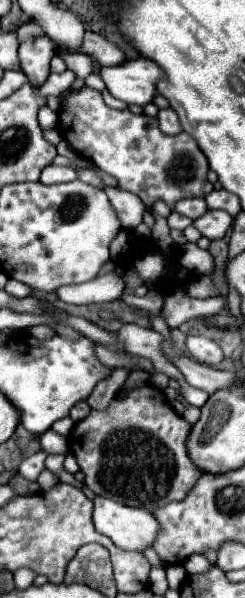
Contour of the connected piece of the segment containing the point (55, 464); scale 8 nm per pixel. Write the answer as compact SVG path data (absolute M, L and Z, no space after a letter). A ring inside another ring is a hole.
M48 455L48 459L46 459L46 469L50 469L52 473L56 473L56 475L60 477L60 481L64 481L64 483L74 483L74 485L76 485L76 479L70 477L70 473L64 471L62 461L64 461L64 455Z

